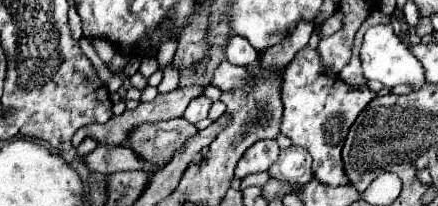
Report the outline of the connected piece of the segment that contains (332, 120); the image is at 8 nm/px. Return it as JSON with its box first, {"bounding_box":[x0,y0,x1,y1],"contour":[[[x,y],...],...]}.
{"bounding_box":[280,48,374,186],"contour":[[[302,48],[294,60],[284,68],[282,72],[282,84],[280,84],[280,96],[282,96],[282,124],[280,132],[292,140],[292,144],[302,146],[312,156],[312,172],[314,176],[328,186],[340,186],[346,184],[340,152],[344,144],[344,136],[348,128],[354,124],[356,116],[362,112],[362,108],[374,98],[372,90],[368,86],[364,88],[350,88],[344,84],[338,76],[324,74],[322,64],[318,60],[318,52],[310,48]]]}

